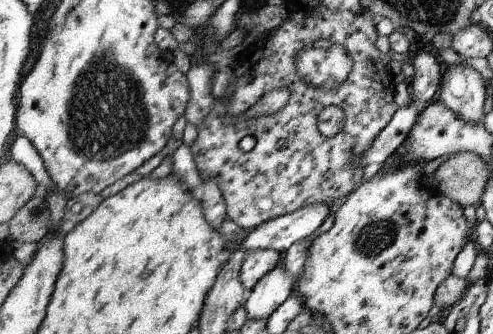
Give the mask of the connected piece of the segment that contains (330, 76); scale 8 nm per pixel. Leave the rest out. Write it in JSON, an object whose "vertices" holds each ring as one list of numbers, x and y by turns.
{"vertices":[[329,39,308,43,293,60,297,62,297,74,315,88,335,90,344,85,353,73,353,55]]}

